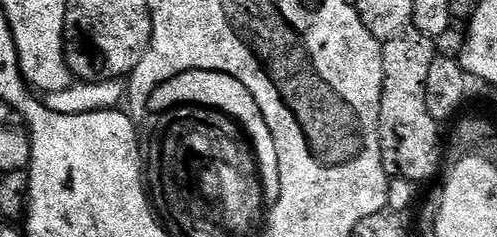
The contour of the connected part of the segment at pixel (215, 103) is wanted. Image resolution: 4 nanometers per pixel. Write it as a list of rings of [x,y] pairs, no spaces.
[[[186,70],[185,73],[163,82],[153,91],[152,96],[149,97],[147,111],[152,116],[161,113],[165,115],[180,106],[203,106],[216,109],[239,124],[255,154],[264,200],[273,205],[281,193],[277,145],[274,144],[273,133],[270,132],[269,125],[266,124],[264,114],[261,113],[261,107],[253,97],[253,93],[250,93],[241,81],[227,73],[218,73],[217,70]]]

